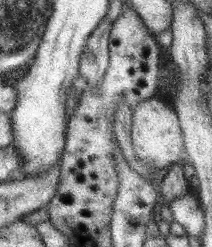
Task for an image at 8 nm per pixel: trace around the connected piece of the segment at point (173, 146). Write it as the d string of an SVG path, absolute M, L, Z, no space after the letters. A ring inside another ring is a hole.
M153 97L134 105L132 110L131 141L137 157L155 169L170 167L180 161L185 152L184 135L172 104Z

